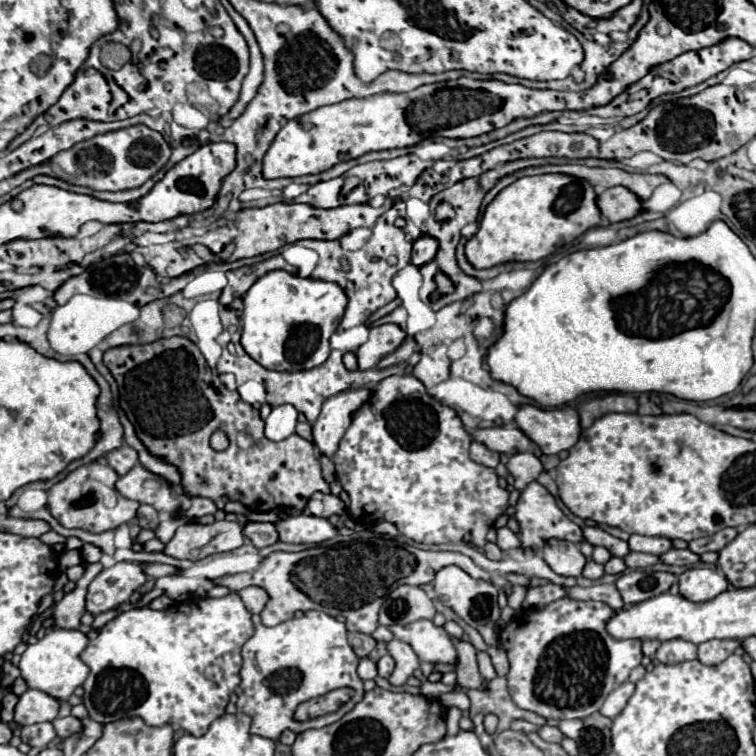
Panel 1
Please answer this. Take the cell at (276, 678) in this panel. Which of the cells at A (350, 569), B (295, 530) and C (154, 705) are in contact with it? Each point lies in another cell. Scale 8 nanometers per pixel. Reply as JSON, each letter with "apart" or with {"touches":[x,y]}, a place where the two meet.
{"A":{"touches":[328,615]},"B":"apart","C":{"touches":[241,654]}}

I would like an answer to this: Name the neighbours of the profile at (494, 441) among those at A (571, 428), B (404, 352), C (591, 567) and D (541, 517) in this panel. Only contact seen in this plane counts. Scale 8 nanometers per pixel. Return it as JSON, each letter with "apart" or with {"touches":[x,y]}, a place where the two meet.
{"A":{"touches":[524,433]},"B":"apart","C":"apart","D":"apart"}

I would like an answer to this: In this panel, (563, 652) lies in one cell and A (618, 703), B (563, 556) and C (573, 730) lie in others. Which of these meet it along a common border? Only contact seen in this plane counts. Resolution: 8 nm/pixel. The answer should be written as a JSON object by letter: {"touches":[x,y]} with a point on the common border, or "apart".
{"A":{"touches":[610,692]},"B":"apart","C":{"touches":[570,718]}}

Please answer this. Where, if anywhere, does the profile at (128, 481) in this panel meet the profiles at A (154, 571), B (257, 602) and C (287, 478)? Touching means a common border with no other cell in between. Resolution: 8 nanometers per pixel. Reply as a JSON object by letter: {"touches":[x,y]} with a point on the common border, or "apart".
{"A":"apart","B":"apart","C":{"touches":[195,495]}}

